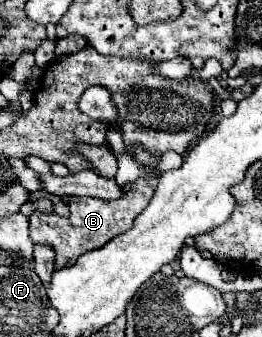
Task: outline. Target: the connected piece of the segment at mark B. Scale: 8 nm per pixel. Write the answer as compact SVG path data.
M145 177L137 179L135 183L125 185L125 195L123 199L117 199L115 203L107 203L103 199L75 199L69 197L69 217L59 217L59 215L41 215L33 213L29 217L31 221L31 239L33 243L49 243L55 249L55 269L75 265L79 255L103 247L107 241L113 239L113 233L125 233L127 229L133 227L135 217L139 211L147 207L147 203L153 197L157 177Z

